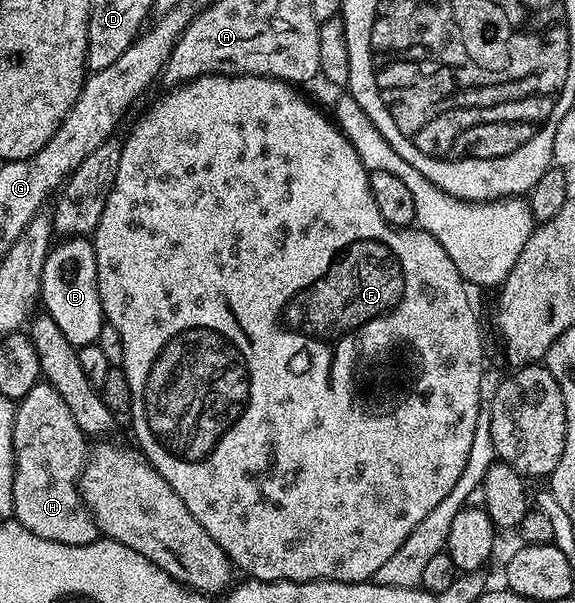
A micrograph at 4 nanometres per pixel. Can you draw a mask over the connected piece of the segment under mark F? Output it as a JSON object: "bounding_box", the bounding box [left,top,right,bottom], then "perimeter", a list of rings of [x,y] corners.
{"bounding_box":[94,76,484,584],"perimeter":[[[200,76],[173,87],[169,96],[164,96],[152,108],[152,113],[144,117],[121,143],[121,162],[118,165],[117,178],[114,180],[110,198],[106,198],[106,210],[98,218],[94,233],[96,245],[96,269],[98,270],[98,294],[107,324],[114,326],[122,338],[123,370],[130,382],[132,411],[130,421],[136,431],[136,440],[140,443],[139,451],[145,460],[166,478],[166,482],[186,502],[186,510],[198,518],[198,522],[222,546],[237,569],[240,568],[253,580],[333,580],[347,584],[363,584],[371,581],[376,571],[387,562],[410,538],[414,526],[450,494],[458,482],[462,470],[466,470],[466,458],[470,454],[470,445],[474,442],[474,426],[478,422],[478,410],[482,403],[480,387],[484,384],[484,336],[480,333],[480,320],[468,301],[469,285],[458,274],[458,266],[442,250],[442,246],[429,232],[421,232],[415,227],[391,228],[378,214],[378,202],[370,190],[369,171],[358,158],[351,142],[344,133],[328,120],[316,108],[311,108],[293,85],[274,80],[271,76]]]}

